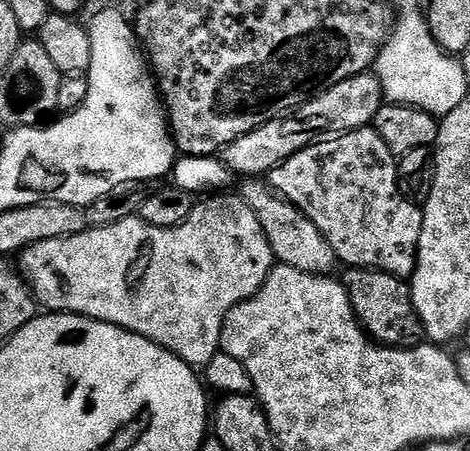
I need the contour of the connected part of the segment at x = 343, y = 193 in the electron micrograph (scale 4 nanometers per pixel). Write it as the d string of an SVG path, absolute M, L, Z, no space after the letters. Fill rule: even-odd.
M371 126L306 146L271 170L269 185L317 224L344 267L383 270L410 279L419 251L423 212L401 192L397 155Z

